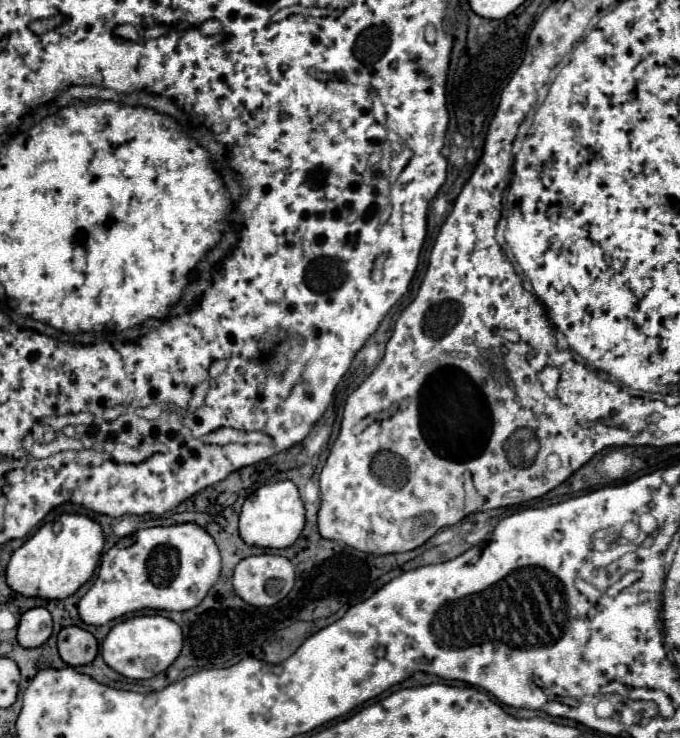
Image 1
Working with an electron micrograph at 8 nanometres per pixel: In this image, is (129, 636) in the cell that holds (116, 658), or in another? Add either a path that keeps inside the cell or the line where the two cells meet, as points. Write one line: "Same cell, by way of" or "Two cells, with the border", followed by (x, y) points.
Same cell, by way of (121, 657)

